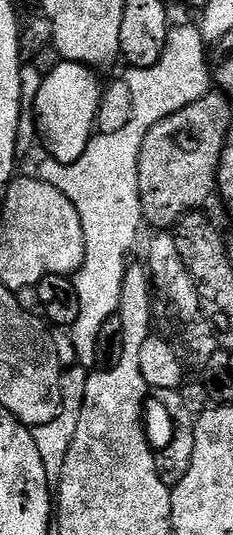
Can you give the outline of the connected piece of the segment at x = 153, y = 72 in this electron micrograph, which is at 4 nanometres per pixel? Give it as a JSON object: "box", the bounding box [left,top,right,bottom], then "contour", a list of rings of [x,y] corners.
{"box":[33,25,213,484],"contour":[[[172,25],[165,52],[161,52],[161,60],[157,60],[153,68],[126,71],[125,81],[129,84],[129,92],[133,92],[135,101],[135,117],[129,120],[129,124],[125,124],[121,132],[96,133],[85,148],[81,160],[73,164],[46,160],[37,171],[39,180],[59,189],[73,202],[80,214],[85,238],[83,269],[73,278],[75,291],[81,300],[81,316],[77,316],[69,334],[76,360],[83,366],[91,367],[68,365],[64,369],[63,406],[59,409],[59,415],[49,420],[49,424],[41,424],[33,430],[37,452],[41,452],[41,460],[45,464],[47,481],[52,484],[58,484],[61,480],[65,456],[69,456],[69,448],[77,432],[77,420],[81,420],[88,368],[100,365],[97,360],[97,336],[101,336],[105,320],[116,317],[119,313],[121,288],[129,265],[127,257],[135,246],[139,225],[142,227],[145,222],[139,195],[141,144],[145,144],[145,136],[149,136],[158,122],[212,93],[213,70],[207,67],[207,50],[208,43],[204,42],[198,25]]]}

